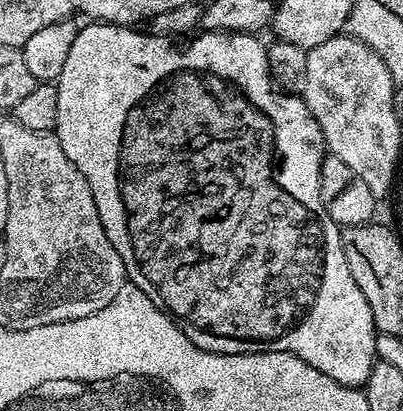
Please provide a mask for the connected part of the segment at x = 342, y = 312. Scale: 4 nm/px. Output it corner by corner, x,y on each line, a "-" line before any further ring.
91,20
86,24
80,25
77,32
77,40
73,40
73,48
69,48
69,56
65,60
65,68
61,68
61,76
57,83
57,124
53,133
56,140
61,144
61,148
65,148
65,156
69,156
69,160
73,160
77,172
81,172
81,176
85,176
85,180
93,192
93,200
97,204
97,212
101,216
101,224
105,228
105,236
109,236
109,244
113,244
113,248
117,248
117,256
121,256
121,260
125,264
128,283
141,288
141,292
145,292
145,296
149,296
149,300
153,300
153,304
157,304
159,310
168,314
183,329
185,336
189,336
189,340
193,340
193,344
197,344
197,348
205,348
209,352
217,352
218,354
258,352
261,350
289,352
293,356
305,360
305,364
317,368
317,372
337,380
343,386
352,388
366,387
369,372
377,361
375,357
375,335
377,331
373,320
373,312
369,312
369,300
365,300
365,296
361,293
361,288
357,288
357,284
349,272
349,264
345,260
345,252
343,251
340,227
336,226
335,221
329,216
329,212
325,212
325,204
321,200
321,164
325,157
323,133
319,131
317,120
309,112
309,108
302,97
297,94
288,94
287,91
280,90
276,86
273,76
269,72
267,46
264,43
259,43
260,39
256,35
230,34
224,30
199,32
186,40
176,40
175,38
157,36
150,32
142,34
139,31
142,29
130,26
115,26
112,22

